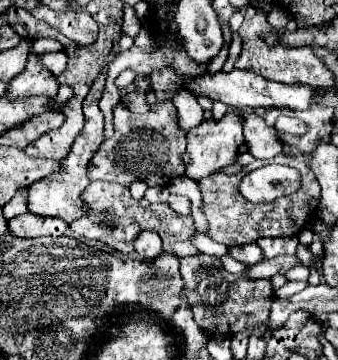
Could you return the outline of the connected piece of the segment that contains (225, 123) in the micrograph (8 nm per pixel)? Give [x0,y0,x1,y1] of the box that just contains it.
[183,109,243,181]

